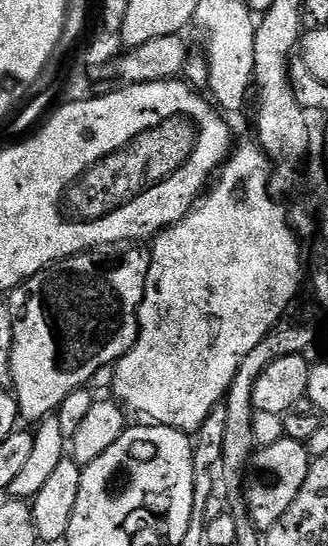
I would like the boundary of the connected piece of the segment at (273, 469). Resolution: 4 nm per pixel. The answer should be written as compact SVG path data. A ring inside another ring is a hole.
M280 439L266 448L258 447L243 472L247 515L258 530L268 530L283 514L294 511L295 498L299 498L299 490L303 490L303 482L307 482L311 463L311 455L305 449L308 447L300 440Z

